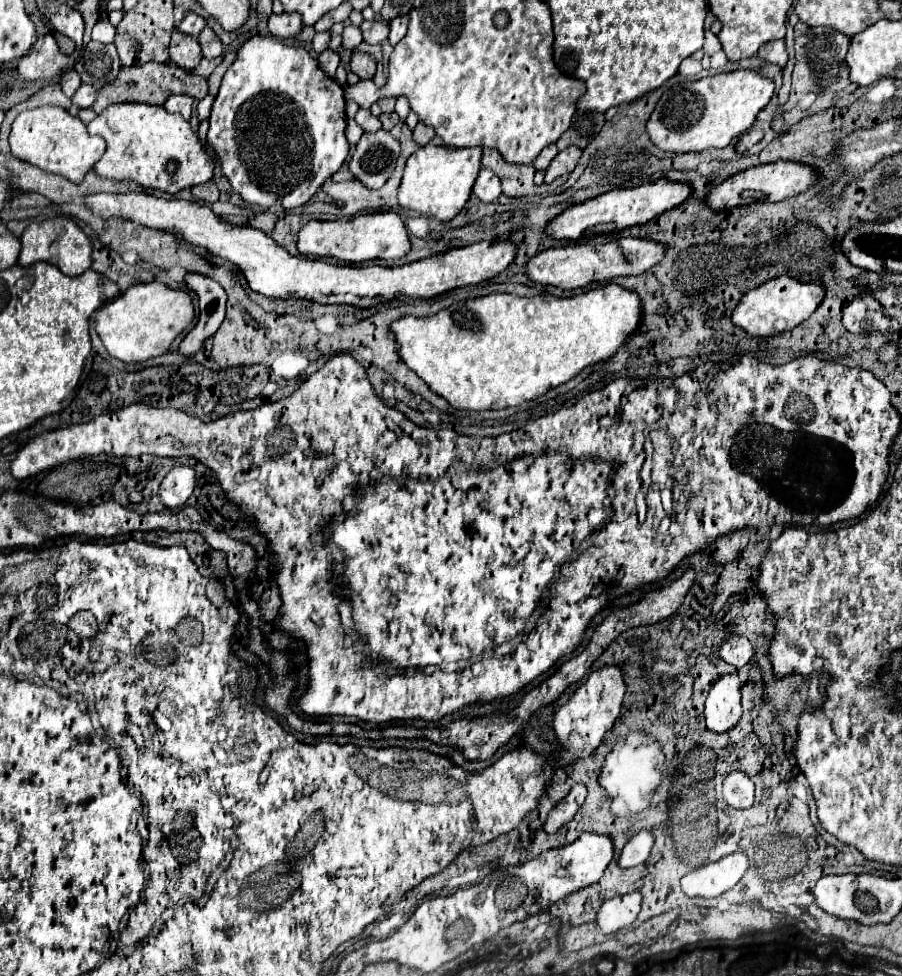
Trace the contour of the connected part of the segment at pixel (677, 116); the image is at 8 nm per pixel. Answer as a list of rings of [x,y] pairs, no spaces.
[[[748,69],[720,73],[700,81],[684,81],[662,93],[654,113],[646,123],[646,133],[650,135],[650,141],[658,149],[670,153],[700,153],[706,149],[724,149],[732,139],[740,137],[746,129],[752,127],[756,115],[770,103],[772,93],[774,93],[774,83],[768,77],[762,77],[760,73]]]

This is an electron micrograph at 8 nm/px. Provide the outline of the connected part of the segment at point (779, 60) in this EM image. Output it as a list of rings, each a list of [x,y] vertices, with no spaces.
[[[772,41],[772,43],[766,43],[764,47],[760,47],[758,51],[760,59],[764,63],[772,63],[772,65],[778,65],[780,69],[784,69],[786,61],[788,61],[788,55],[786,55],[786,47],[784,47],[784,41]]]

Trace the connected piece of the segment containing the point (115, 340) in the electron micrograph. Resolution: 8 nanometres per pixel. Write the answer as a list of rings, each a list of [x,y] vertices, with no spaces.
[[[164,283],[132,285],[124,295],[108,301],[94,313],[96,331],[108,353],[124,363],[142,363],[168,351],[172,341],[192,323],[194,305],[188,293],[174,291]]]

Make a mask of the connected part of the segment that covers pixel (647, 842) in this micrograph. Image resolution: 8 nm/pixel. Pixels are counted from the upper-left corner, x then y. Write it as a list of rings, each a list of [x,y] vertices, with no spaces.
[[[640,831],[622,849],[622,859],[618,859],[618,865],[620,867],[640,865],[650,855],[650,849],[652,849],[652,833],[650,831]]]

